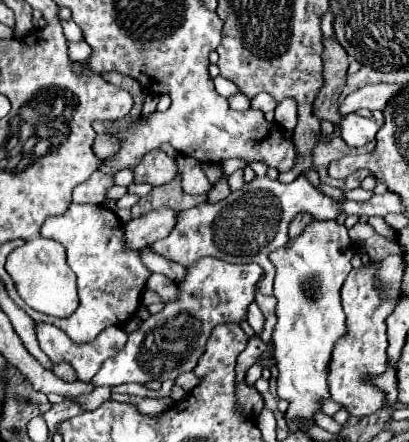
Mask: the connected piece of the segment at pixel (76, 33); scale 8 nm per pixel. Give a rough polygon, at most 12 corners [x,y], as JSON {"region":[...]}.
{"region":[[72,19],[61,21],[68,41],[83,40],[83,34]]}

